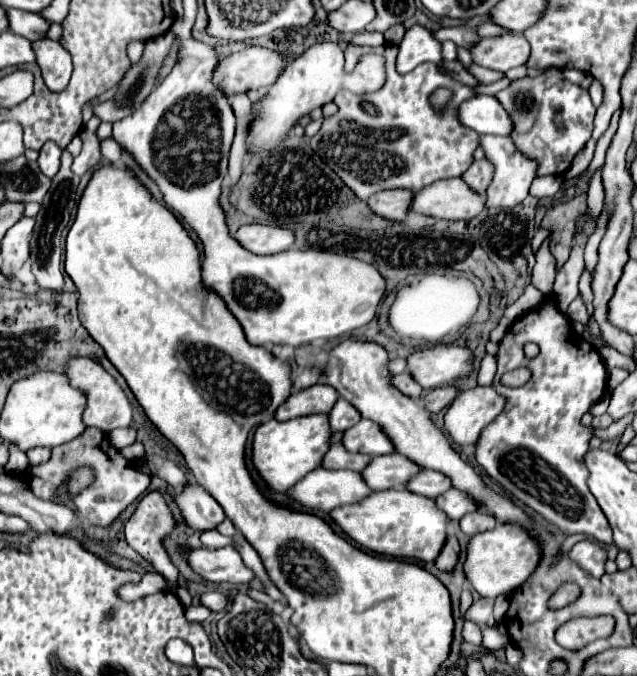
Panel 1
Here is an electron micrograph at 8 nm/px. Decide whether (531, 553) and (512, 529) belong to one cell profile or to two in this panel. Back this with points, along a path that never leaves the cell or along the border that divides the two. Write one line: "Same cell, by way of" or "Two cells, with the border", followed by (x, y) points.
Same cell, by way of (521, 549)

